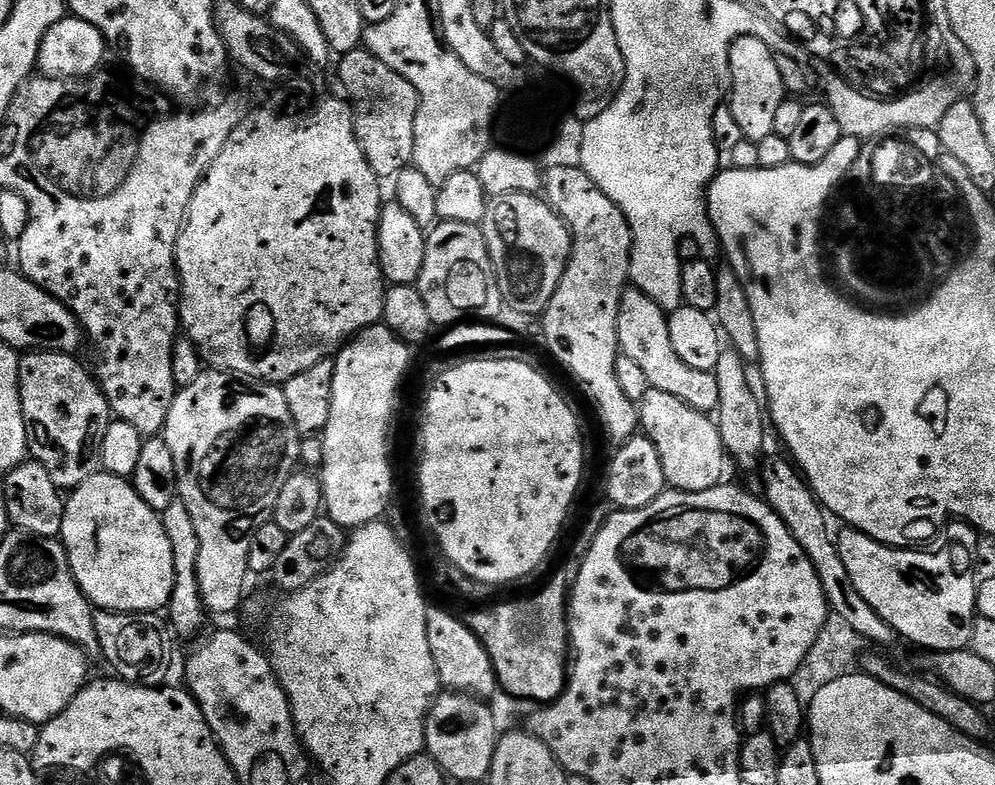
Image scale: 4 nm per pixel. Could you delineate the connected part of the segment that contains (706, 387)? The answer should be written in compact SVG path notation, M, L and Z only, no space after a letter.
M635 286L629 287L620 297L620 313L616 319L616 342L619 355L631 358L646 374L649 388L662 390L662 394L670 394L678 398L678 402L686 402L699 412L715 413L720 406L718 382L715 372L694 370L674 354L674 345L670 343L668 316L646 294L642 294Z

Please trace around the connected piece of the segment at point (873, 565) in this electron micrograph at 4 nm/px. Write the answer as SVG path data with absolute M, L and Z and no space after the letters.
M847 526L839 529L835 537L836 549L842 558L842 566L850 573L854 590L870 602L870 606L884 621L895 630L897 637L909 640L920 648L932 652L953 652L959 648L967 649L971 642L972 624L978 616L978 609L972 604L972 576L968 576L968 556L966 546L955 548L952 556L908 556L908 552L888 552L872 544L874 538L862 534L856 528Z

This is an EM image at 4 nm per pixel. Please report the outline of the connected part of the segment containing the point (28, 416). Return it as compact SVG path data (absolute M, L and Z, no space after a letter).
M29 352L20 356L20 365L18 366L20 405L22 406L24 425L26 426L26 434L28 435L28 456L38 461L44 467L46 474L50 474L50 482L54 482L54 486L61 490L71 490L78 487L82 482L86 482L86 478L90 478L97 471L100 463L100 443L104 437L104 431L108 429L110 423L110 413L108 403L104 397L104 391L96 383L95 375L89 369L87 372L76 359L77 357L75 355L66 352Z

